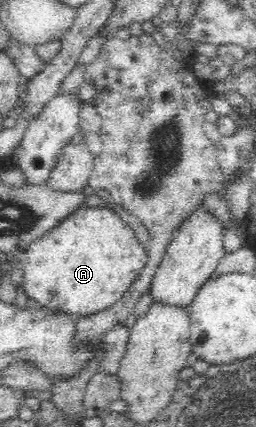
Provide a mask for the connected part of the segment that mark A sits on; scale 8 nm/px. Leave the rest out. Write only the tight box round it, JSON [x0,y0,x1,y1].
[23,207,147,318]

